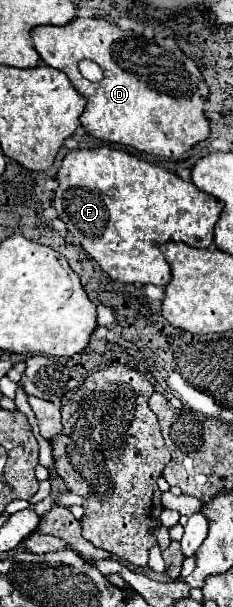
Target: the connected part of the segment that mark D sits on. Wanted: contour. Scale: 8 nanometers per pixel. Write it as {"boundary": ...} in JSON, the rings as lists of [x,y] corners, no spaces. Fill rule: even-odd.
{"boundary":[[[73,18],[65,26],[35,26],[35,30],[31,32],[31,40],[41,60],[47,66],[65,72],[71,84],[87,100],[79,120],[81,126],[91,136],[107,142],[133,146],[139,152],[157,154],[165,158],[173,158],[173,156],[177,158],[183,152],[187,152],[193,144],[209,136],[209,122],[203,114],[203,104],[207,100],[209,90],[195,62],[179,50],[173,38],[147,40],[143,36],[135,36],[133,32],[123,32],[117,24],[111,24],[103,18]],[[83,58],[91,58],[95,64],[103,68],[101,82],[89,82],[79,74],[77,62]]]}

